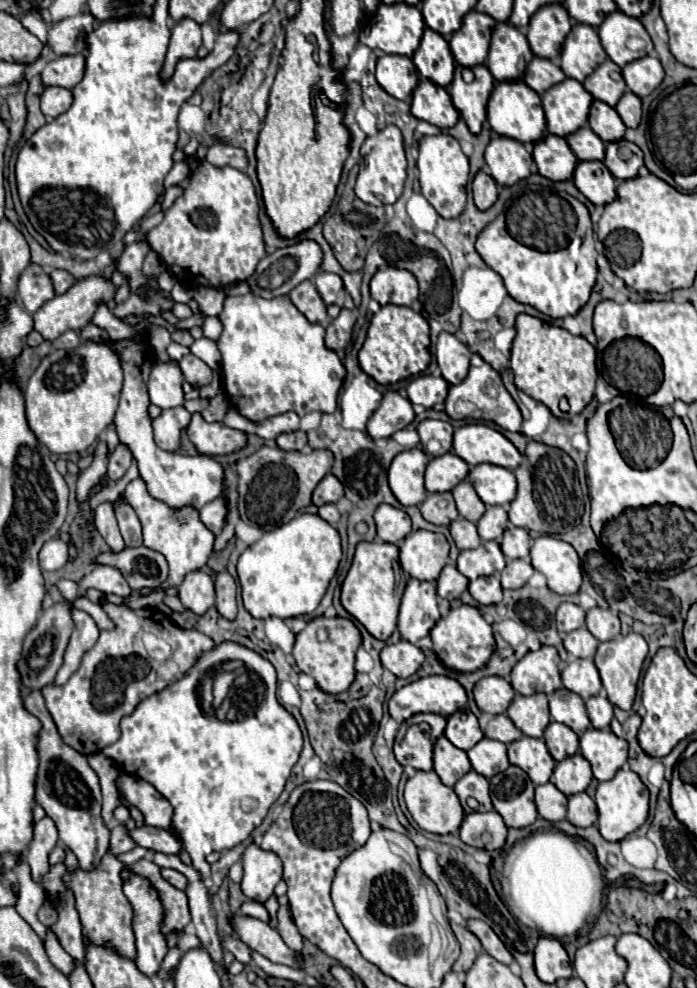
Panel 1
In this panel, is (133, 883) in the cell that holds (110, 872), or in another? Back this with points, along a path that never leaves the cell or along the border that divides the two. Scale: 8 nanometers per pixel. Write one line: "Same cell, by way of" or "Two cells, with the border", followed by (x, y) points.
Two cells, with the border (126, 866), (120, 872), (120, 876), (123, 882), (122, 890), (133, 910), (132, 928), (136, 945), (136, 957), (134, 959)

